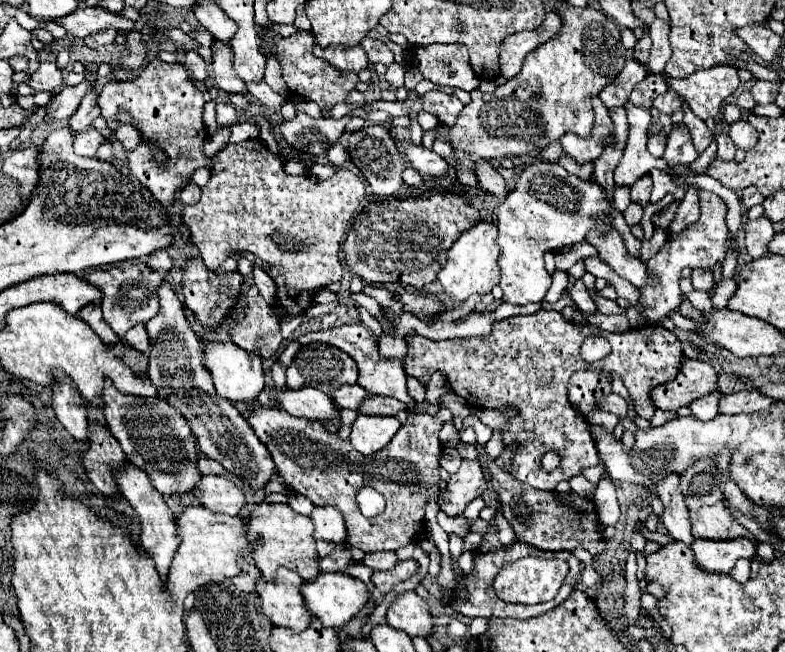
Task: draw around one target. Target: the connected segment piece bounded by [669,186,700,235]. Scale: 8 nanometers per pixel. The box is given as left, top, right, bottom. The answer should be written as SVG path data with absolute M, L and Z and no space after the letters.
M688 186L685 192L685 196L677 209L677 215L669 227L669 233L671 235L677 235L679 231L692 225L699 219L700 209L699 209L699 198L698 193L700 189L696 186Z

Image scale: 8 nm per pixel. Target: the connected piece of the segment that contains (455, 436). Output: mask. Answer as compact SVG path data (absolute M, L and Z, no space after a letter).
M453 419L451 421L447 421L445 425L443 425L443 429L441 429L441 443L445 445L445 447L457 447L459 443L461 443L461 439L459 439L459 431L455 429L455 425L453 425Z

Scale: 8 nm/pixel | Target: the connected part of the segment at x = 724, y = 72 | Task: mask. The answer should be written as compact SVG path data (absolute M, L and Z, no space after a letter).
M719 65L697 71L685 79L675 79L671 85L675 91L683 91L683 95L687 95L693 113L705 121L719 113L721 103L741 85L741 81L735 75L735 67Z

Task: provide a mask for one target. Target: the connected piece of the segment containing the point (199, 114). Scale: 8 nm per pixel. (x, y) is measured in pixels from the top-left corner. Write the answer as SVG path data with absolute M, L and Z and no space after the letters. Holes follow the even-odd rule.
M153 59L139 77L131 81L105 83L97 103L101 117L107 121L107 127L113 133L117 133L117 129L123 125L117 115L121 111L131 113L133 127L141 133L139 145L133 151L127 151L131 175L137 177L165 209L173 209L177 191L191 181L191 175L197 169L213 169L213 159L205 157L203 153L203 143L207 139L207 129L203 125L203 93L197 89L183 65L169 65ZM153 149L167 155L165 163L157 163Z

